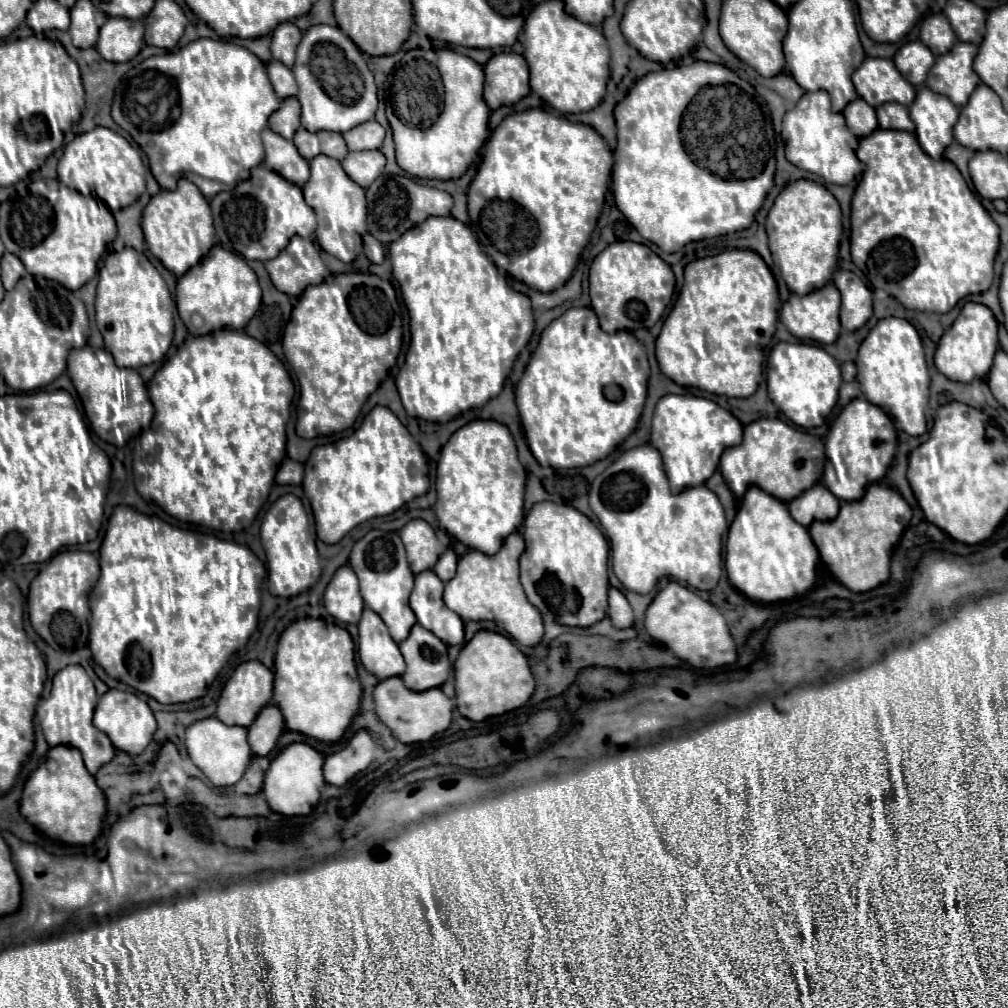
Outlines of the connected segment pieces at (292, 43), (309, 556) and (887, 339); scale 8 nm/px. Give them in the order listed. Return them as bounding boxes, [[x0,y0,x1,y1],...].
[[272,21,302,69],[260,493,320,597],[858,317,930,435]]

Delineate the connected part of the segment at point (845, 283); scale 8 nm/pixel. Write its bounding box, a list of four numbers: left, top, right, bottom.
[834,269,872,331]

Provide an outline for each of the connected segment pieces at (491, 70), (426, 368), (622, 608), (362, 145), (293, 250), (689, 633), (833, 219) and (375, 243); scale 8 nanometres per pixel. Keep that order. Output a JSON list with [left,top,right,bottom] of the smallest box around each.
[[484,53,530,109],[390,217,534,423],[608,587,634,627],[344,121,386,151],[264,237,326,297],[644,581,736,669],[766,179,842,295],[364,233,386,263]]

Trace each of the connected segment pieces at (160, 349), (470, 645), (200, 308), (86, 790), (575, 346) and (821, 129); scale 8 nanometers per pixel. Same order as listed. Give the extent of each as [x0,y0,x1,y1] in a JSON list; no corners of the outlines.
[[96,247,174,369],[454,631,534,721],[176,245,262,335],[20,745,106,845],[516,307,648,469],[782,91,862,185]]

